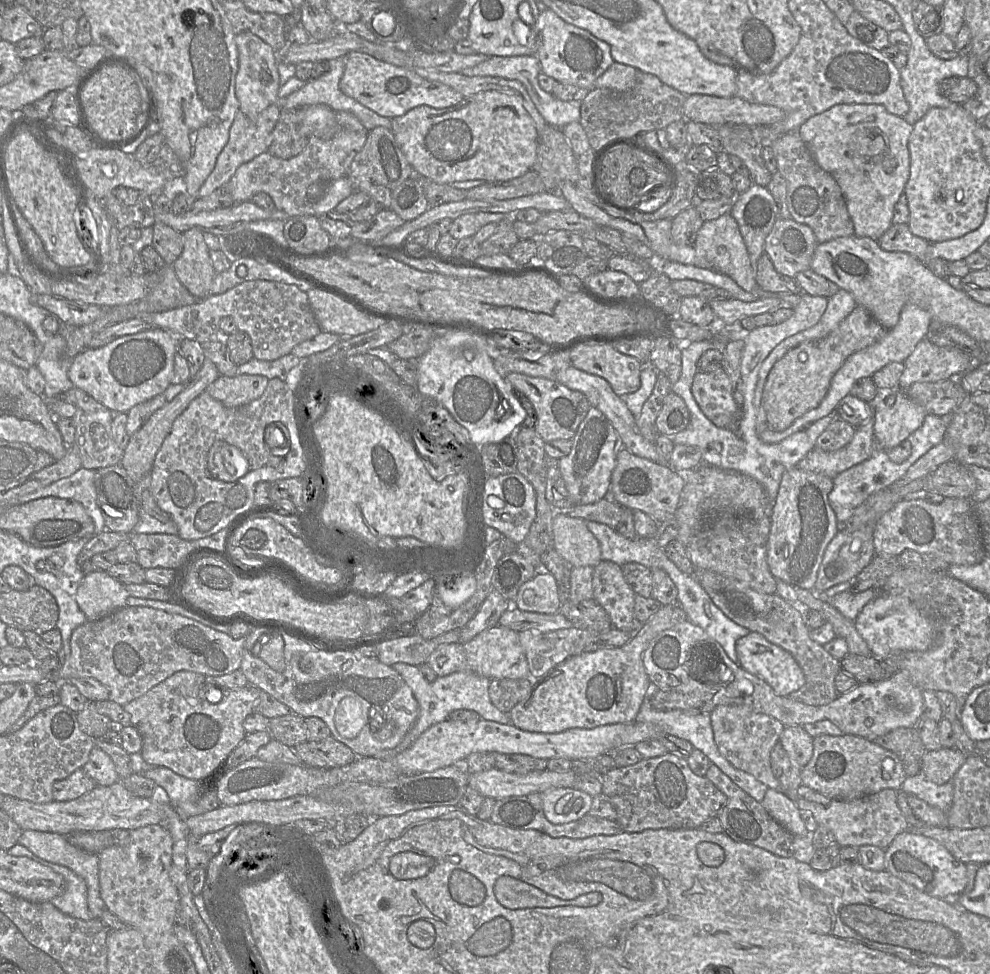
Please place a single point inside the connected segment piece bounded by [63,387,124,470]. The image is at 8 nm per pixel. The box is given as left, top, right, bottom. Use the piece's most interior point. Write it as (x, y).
(94, 441)

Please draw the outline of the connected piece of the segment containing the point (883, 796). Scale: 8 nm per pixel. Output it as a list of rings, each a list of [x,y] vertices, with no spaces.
[[[883,789],[850,801],[831,799],[827,805],[800,797],[794,802],[799,810],[810,811],[819,826],[831,830],[840,847],[872,845],[885,850],[898,834],[908,831],[909,824],[898,806],[897,791],[893,789]]]

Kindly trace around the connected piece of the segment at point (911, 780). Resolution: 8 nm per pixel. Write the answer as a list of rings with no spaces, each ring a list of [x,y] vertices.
[[[921,770],[915,776],[908,776],[904,780],[901,790],[947,813],[952,806],[954,783],[951,779],[945,784],[937,785],[928,780]]]

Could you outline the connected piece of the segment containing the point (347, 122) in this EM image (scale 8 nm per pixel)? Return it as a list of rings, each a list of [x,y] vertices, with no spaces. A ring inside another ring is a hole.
[[[335,113],[339,130],[332,139],[309,137],[304,150],[292,158],[278,158],[266,151],[239,166],[229,181],[234,204],[250,201],[255,194],[264,192],[272,198],[275,209],[287,213],[290,217],[315,215],[312,201],[308,198],[308,188],[313,184],[326,185],[348,176],[351,163],[363,148],[369,132],[352,113]]]

